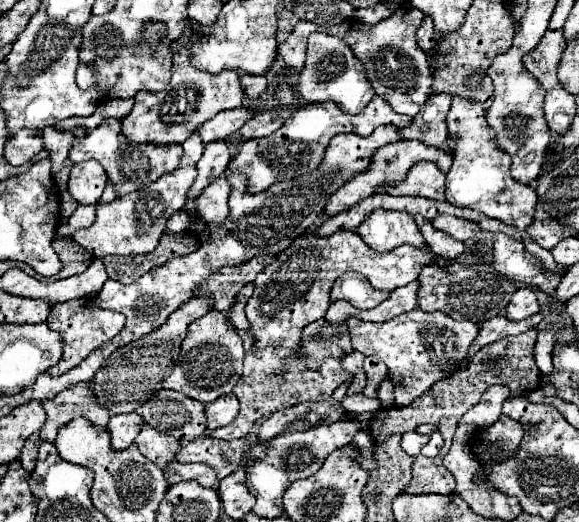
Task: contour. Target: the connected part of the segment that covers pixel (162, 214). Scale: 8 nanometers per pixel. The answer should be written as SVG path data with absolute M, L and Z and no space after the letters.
M197 133L183 143L183 157L179 161L177 171L159 177L153 185L145 189L133 191L125 197L117 197L111 203L97 203L97 217L89 229L81 229L73 235L73 239L93 253L93 257L107 257L107 255L139 255L151 253L165 229L165 221L179 211L187 201L187 191L197 177L197 161L203 155L203 141Z

